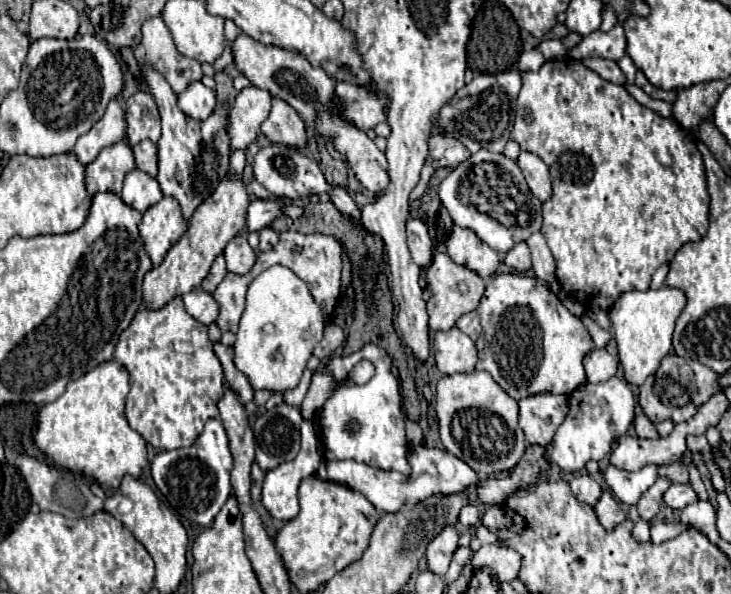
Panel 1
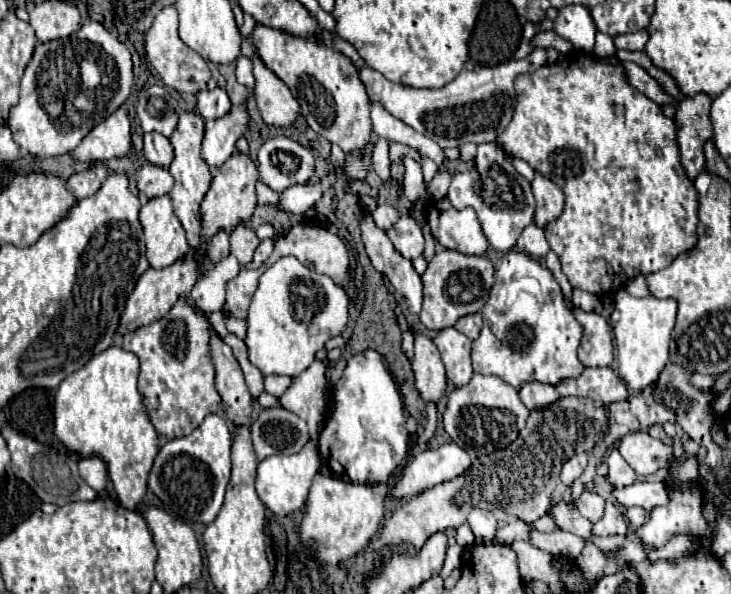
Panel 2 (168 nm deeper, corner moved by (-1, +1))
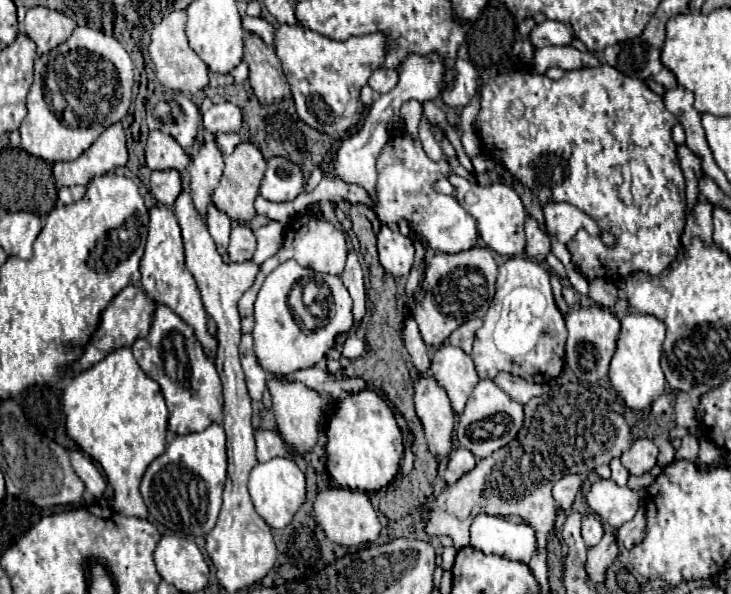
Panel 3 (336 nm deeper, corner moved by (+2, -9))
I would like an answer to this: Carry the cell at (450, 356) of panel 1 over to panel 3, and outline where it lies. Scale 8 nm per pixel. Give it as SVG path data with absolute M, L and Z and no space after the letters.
M442 344L432 356L432 372L436 380L444 386L452 402L452 410L460 414L470 392L476 388L480 380L472 358L456 346Z

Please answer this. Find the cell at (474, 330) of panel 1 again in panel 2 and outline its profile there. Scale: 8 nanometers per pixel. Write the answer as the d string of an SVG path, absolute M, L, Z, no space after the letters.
M477 312L477 314L469 314L469 316L463 316L461 320L457 320L455 328L459 332L463 332L467 338L475 340L479 336L479 332L481 332L481 324L483 324L481 322L481 314Z

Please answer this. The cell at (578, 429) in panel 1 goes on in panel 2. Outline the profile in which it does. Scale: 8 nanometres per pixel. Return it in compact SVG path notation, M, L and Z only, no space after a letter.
M583 452L583 454L575 454L575 458L571 458L571 460L567 460L565 464L563 464L563 472L561 472L561 482L563 484L567 484L567 486L571 486L581 474L583 474L583 470L587 468L587 454Z

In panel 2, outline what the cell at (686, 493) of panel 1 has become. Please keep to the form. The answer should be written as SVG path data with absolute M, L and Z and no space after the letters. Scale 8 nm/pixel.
M635 482L625 488L613 488L611 494L625 508L641 506L645 510L653 510L667 502L667 486L663 482Z

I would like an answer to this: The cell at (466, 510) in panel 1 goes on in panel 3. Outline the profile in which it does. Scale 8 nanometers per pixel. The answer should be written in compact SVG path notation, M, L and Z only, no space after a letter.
M478 514L470 526L470 546L484 554L530 562L536 550L536 536L524 522L508 522L500 516Z

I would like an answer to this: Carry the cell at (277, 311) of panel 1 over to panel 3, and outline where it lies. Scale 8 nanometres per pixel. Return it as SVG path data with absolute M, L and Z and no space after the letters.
M288 260L280 264L264 280L258 292L258 298L254 302L254 320L256 320L254 332L252 332L254 354L256 354L258 364L266 372L272 372L274 376L288 376L296 370L316 366L326 356L326 352L334 346L336 338L352 328L352 300L350 300L348 290L340 282L340 278L330 276L330 274L316 276L314 272L312 272L312 278L316 278L316 284L324 290L322 292L322 314L320 318L318 316L312 318L312 330L298 326L298 322L292 318L292 312L288 308L288 294L292 286L306 276L310 276L308 268L302 268L298 262Z

